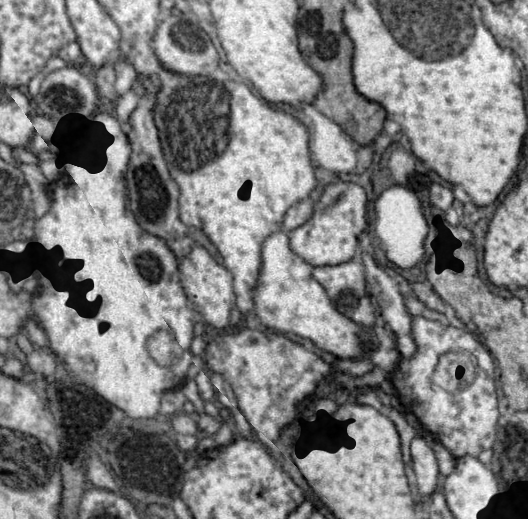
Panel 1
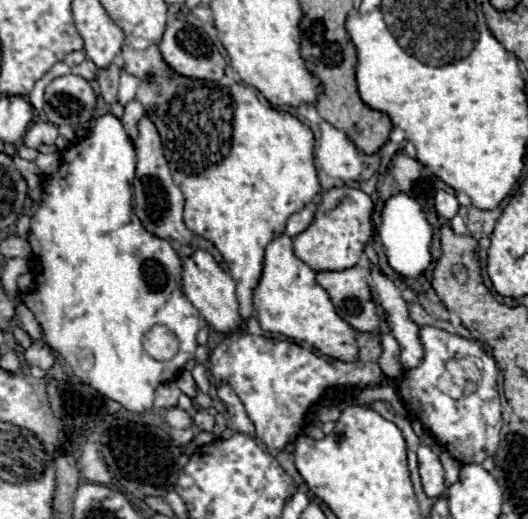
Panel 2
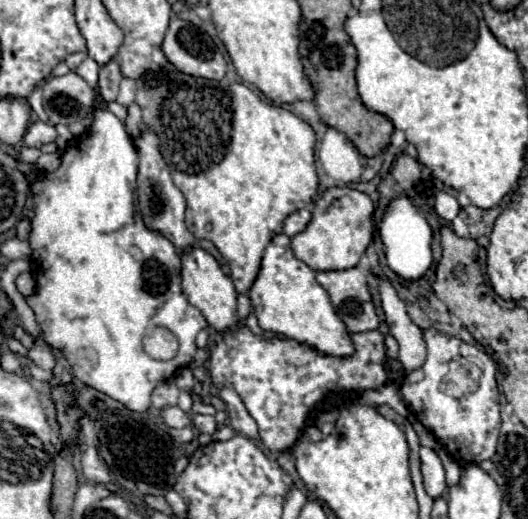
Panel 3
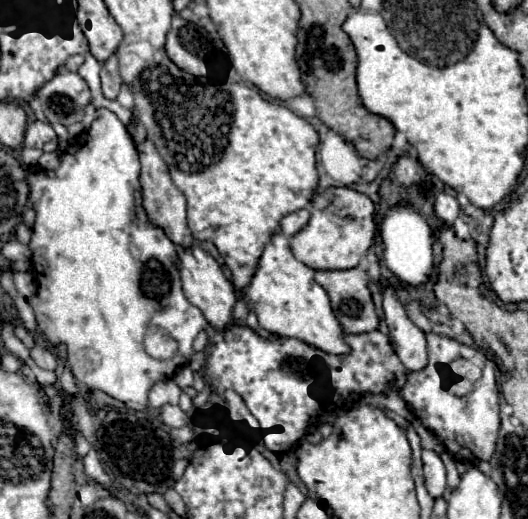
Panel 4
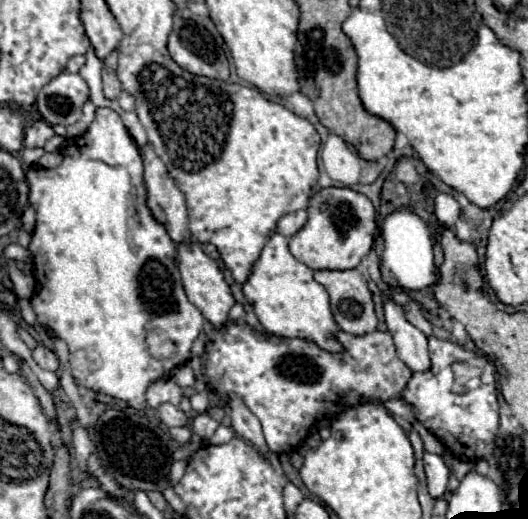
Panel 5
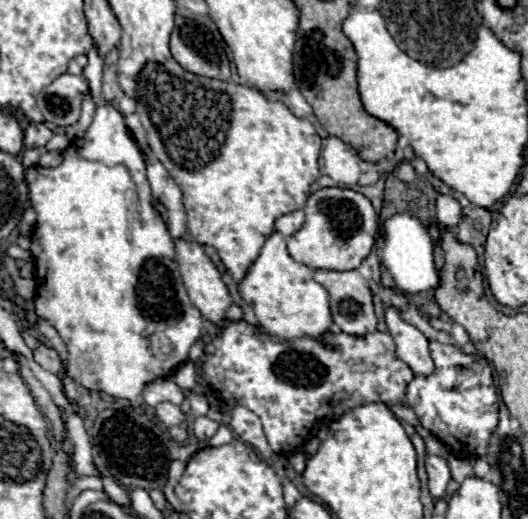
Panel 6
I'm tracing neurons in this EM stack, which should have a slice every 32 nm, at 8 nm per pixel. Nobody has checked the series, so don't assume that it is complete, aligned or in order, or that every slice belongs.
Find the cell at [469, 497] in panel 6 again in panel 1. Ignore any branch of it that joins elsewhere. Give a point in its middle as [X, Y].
[472, 490]

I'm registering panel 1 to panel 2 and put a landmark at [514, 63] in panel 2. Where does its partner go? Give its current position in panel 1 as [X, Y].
[510, 57]

